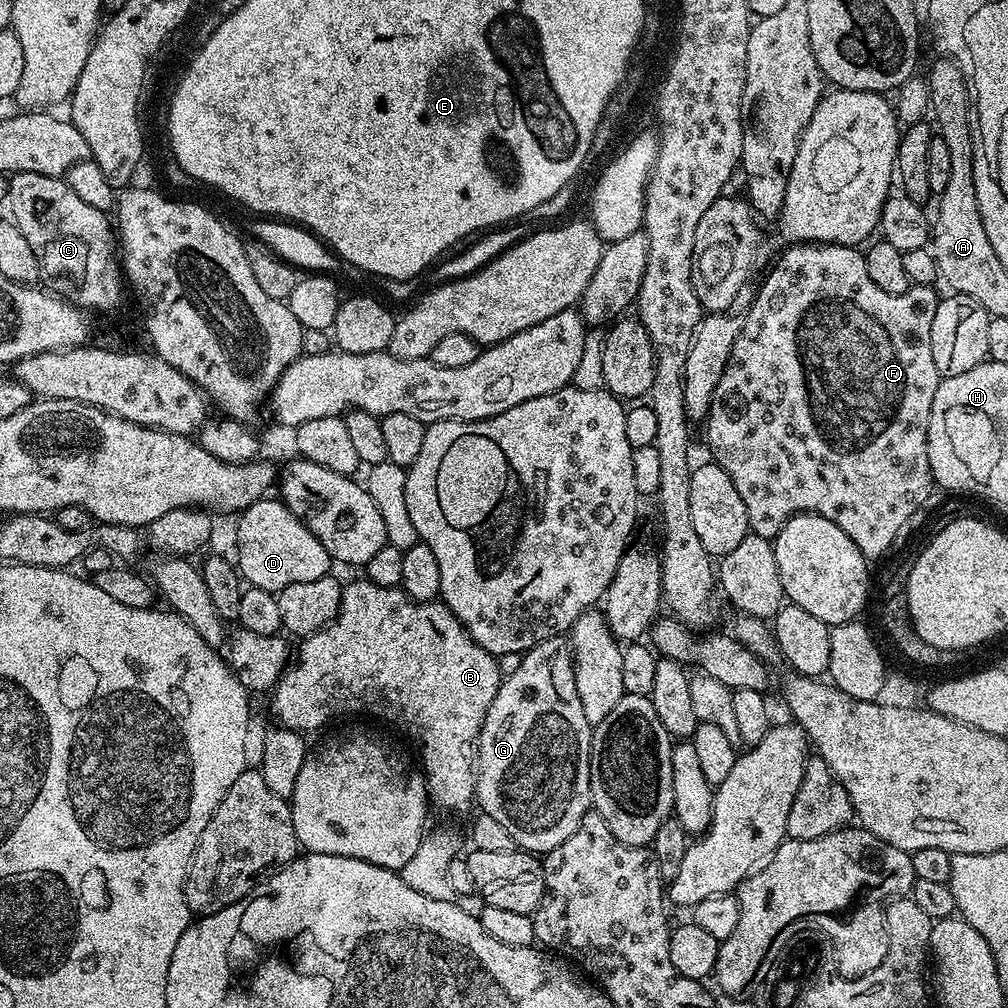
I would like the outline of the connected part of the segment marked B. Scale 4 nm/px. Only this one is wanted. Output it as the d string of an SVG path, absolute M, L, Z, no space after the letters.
M366 578L352 580L349 584L343 585L340 594L340 609L338 614L326 625L310 636L305 636L299 641L300 661L293 663L285 671L284 675L272 689L270 699L272 699L272 712L276 715L275 723L282 728L293 728L295 732L309 734L315 728L320 728L323 724L331 722L335 716L356 716L359 712L365 712L368 716L377 716L380 720L389 720L392 724L397 724L404 732L409 732L414 739L420 743L420 760L425 780L428 781L428 795L431 803L440 808L445 808L448 812L464 812L468 807L473 807L476 798L476 740L480 737L482 722L486 718L486 710L490 710L490 702L494 702L494 694L498 694L502 671L498 665L497 657L491 656L470 634L464 626L454 618L454 614L443 602L436 600L411 600L403 588L387 588L378 586Z

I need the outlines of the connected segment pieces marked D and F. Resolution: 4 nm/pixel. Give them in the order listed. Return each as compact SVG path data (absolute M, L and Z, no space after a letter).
M279 499L255 500L249 508L239 513L237 520L240 521L236 524L234 563L239 575L251 587L279 594L286 586L294 586L294 582L314 582L314 578L329 575L331 568L328 567L333 567L334 561L329 556L326 546L322 546L322 542L318 542L318 538L314 538L314 534L307 528L303 520L294 515Z
M796 242L788 247L792 248L781 254L768 277L761 282L748 313L743 313L734 350L730 350L730 358L726 362L726 370L722 370L718 390L714 390L706 421L711 459L722 470L726 470L726 474L730 474L734 490L738 490L742 502L746 502L751 535L775 541L787 520L803 512L810 512L834 522L834 526L838 526L838 530L842 530L842 534L846 534L846 538L858 546L864 557L876 562L888 555L895 540L901 539L903 532L900 531L907 526L908 519L927 502L928 495L934 489L928 457L928 427L934 394L942 377L934 366L934 353L930 350L930 326L934 323L934 310L938 310L941 297L936 296L935 287L927 284L910 287L906 294L886 294L886 290L882 290L870 278L864 252L856 246Z

